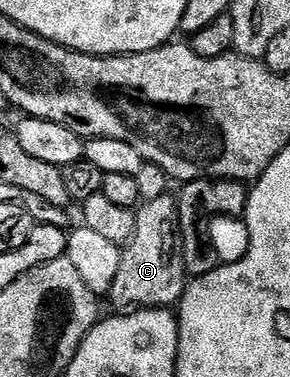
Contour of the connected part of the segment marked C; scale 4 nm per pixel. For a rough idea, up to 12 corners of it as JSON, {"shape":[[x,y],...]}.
{"shape":[[175,196],[144,201],[109,300],[171,308],[188,286]]}

